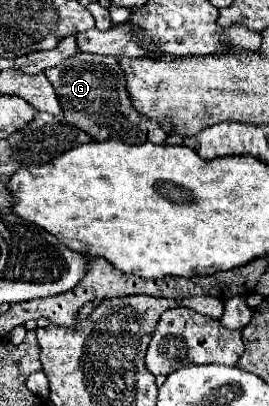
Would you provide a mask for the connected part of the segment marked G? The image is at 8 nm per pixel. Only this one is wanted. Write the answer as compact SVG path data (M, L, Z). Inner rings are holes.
M77 53L61 65L45 69L47 79L51 81L65 121L83 129L97 141L119 139L125 143L165 143L167 133L153 119L147 119L137 109L133 109L133 101L127 95L125 77L121 73L121 63L117 57L103 57L93 53Z

